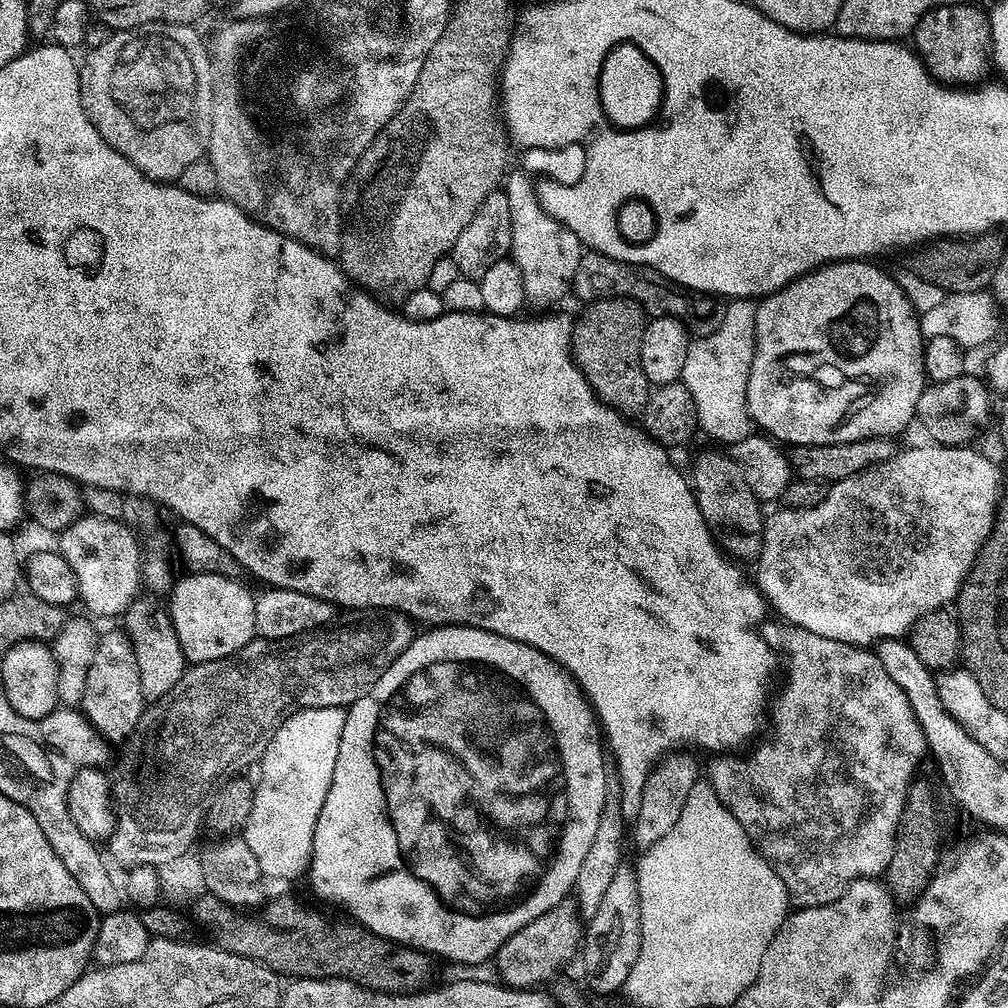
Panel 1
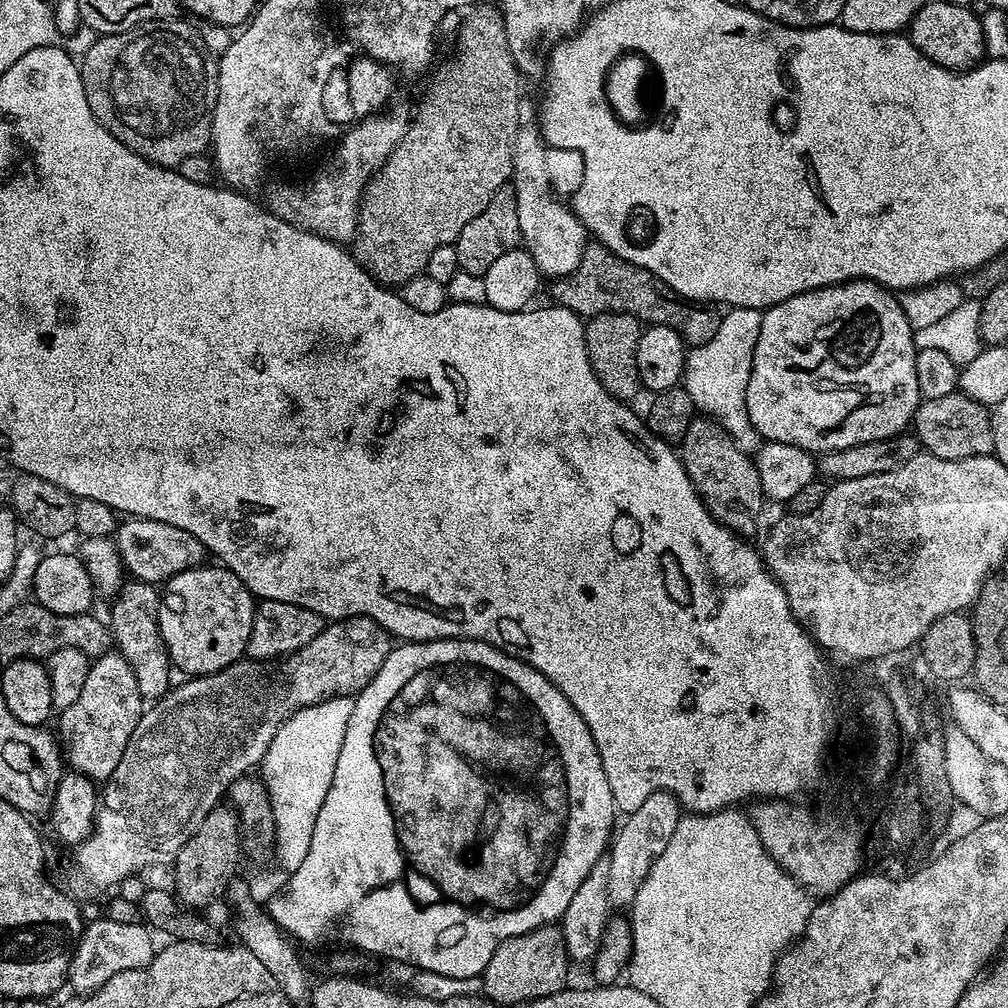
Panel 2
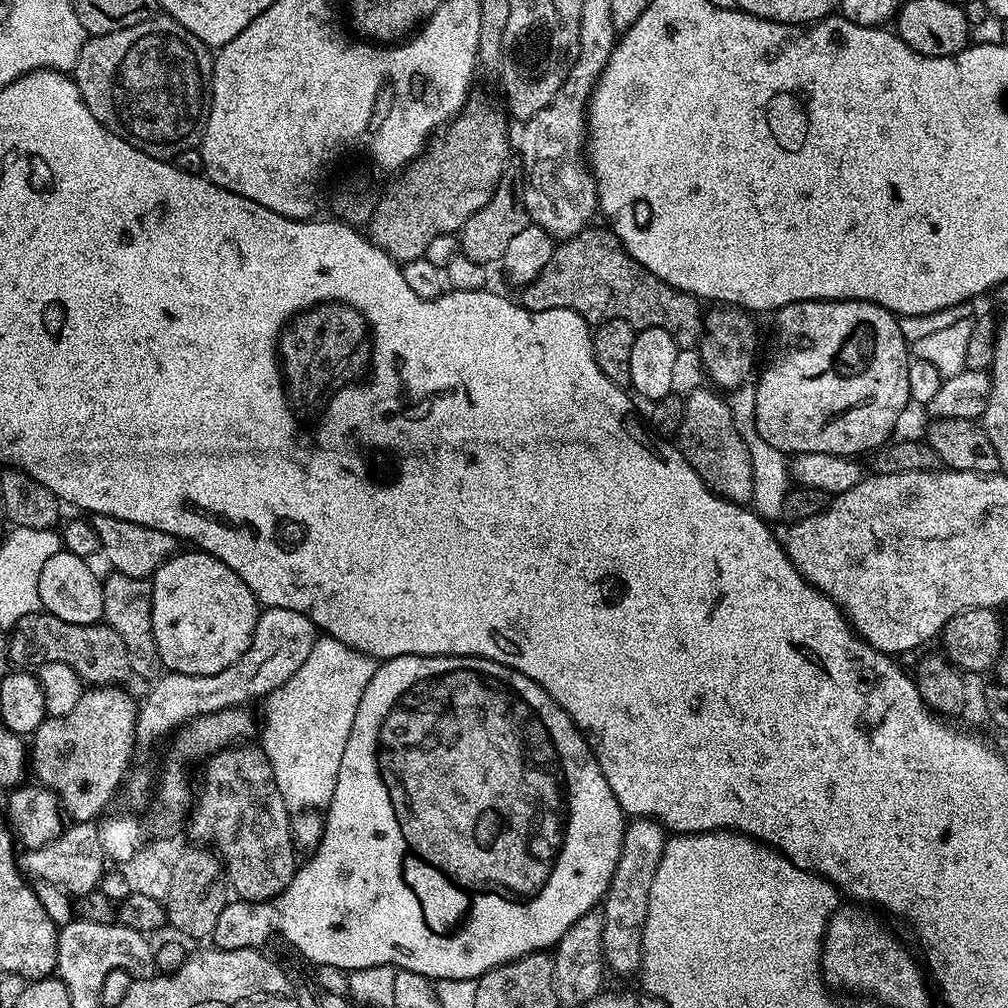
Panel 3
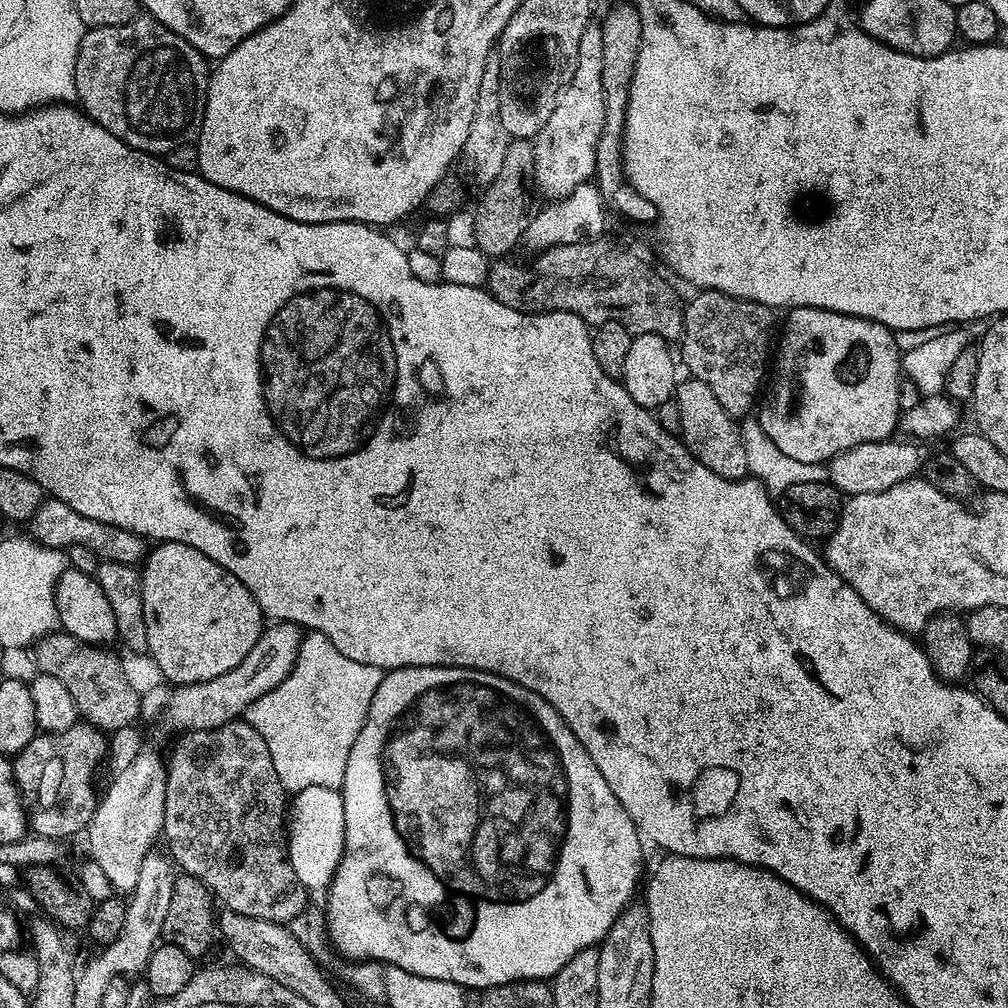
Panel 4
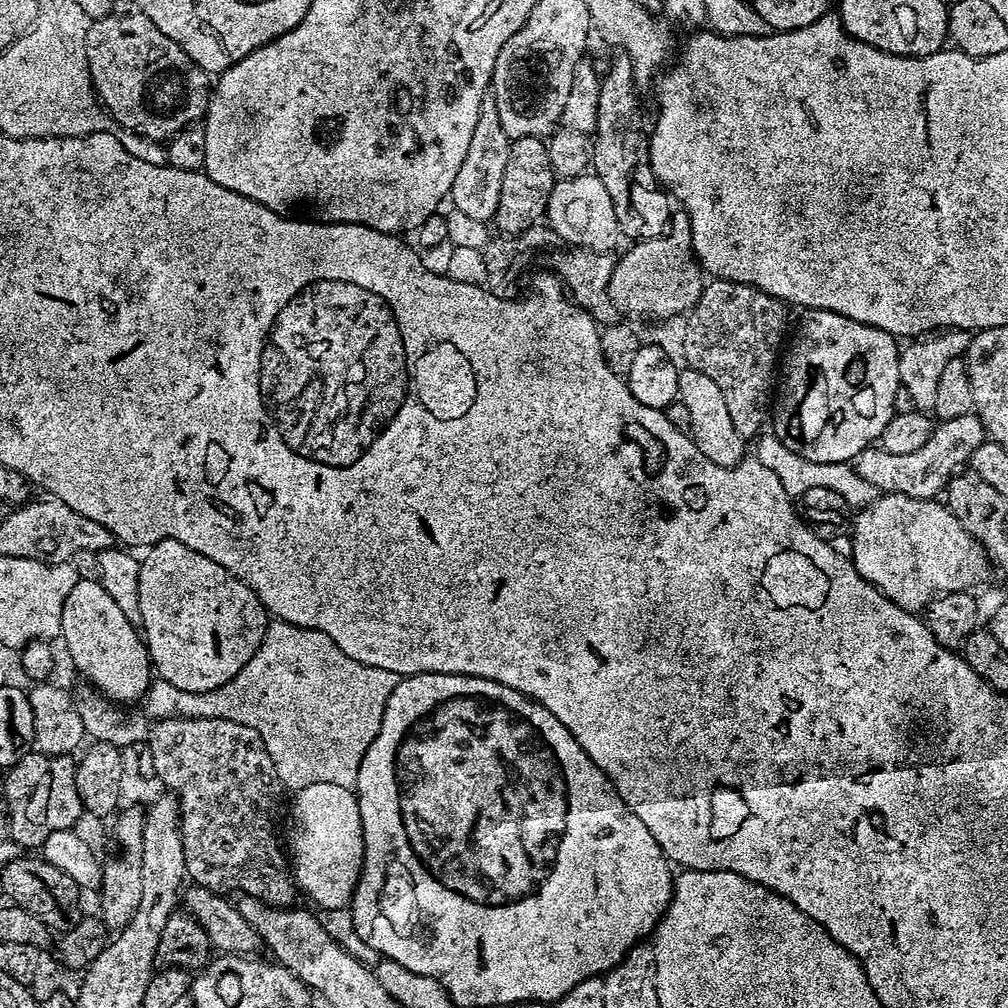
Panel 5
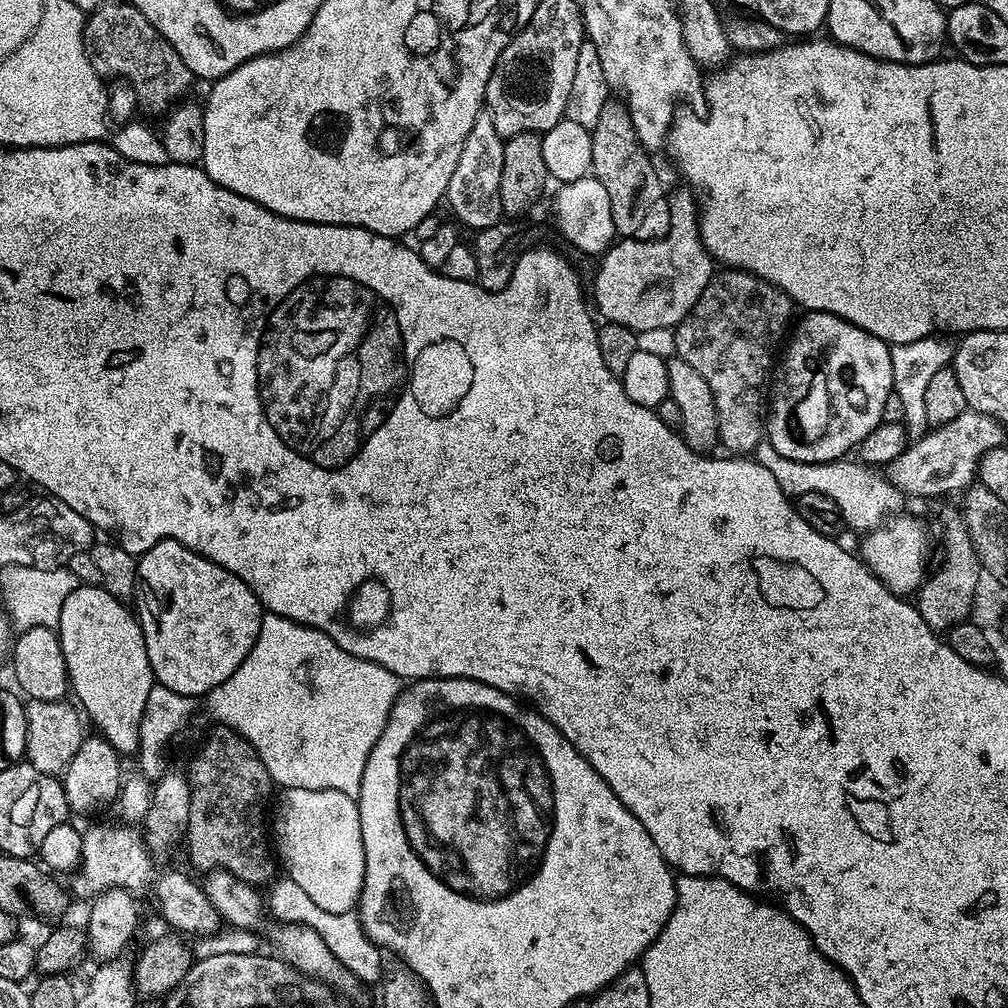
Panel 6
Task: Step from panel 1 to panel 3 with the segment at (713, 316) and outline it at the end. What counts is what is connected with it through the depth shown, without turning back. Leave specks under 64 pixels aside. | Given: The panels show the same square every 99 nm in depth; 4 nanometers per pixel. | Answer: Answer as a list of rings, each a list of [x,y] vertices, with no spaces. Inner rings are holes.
[[[589,226],[569,240],[557,243],[550,262],[542,266],[542,274],[534,282],[519,289],[518,303],[528,312],[542,310],[574,310],[590,326],[608,320],[625,320],[637,330],[666,330],[681,350],[695,349],[700,342],[702,321],[706,315],[701,301],[688,292],[678,290],[662,278],[650,274],[646,266],[635,260],[607,226]]]

